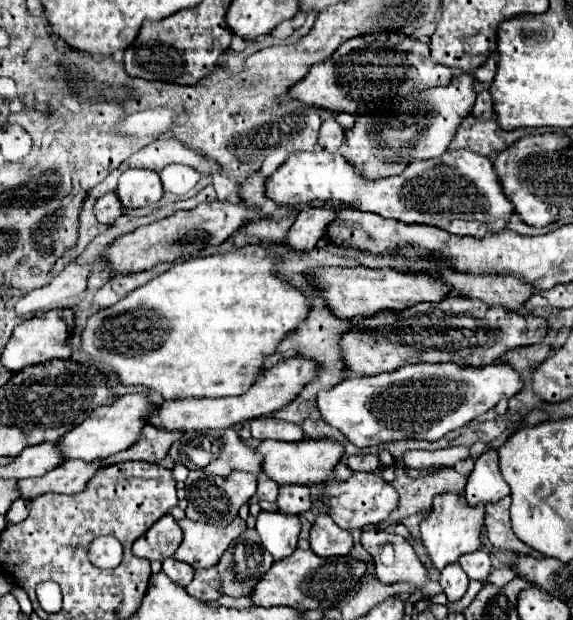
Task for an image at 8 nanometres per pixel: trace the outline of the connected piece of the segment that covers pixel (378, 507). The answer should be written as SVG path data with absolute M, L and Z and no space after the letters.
M356 472L352 478L344 480L344 482L328 480L326 488L318 496L318 500L328 510L332 520L344 530L376 526L376 524L384 522L388 518L388 514L398 506L398 494L392 488L392 484L384 482L378 474L372 474L372 472Z

